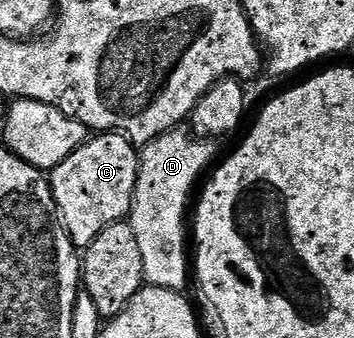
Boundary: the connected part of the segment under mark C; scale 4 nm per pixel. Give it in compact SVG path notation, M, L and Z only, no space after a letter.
M98 133L82 143L58 167L49 172L50 192L54 195L56 214L66 231L66 236L73 241L75 248L86 249L100 232L114 223L123 222L134 206L134 190L138 184L139 148L124 135L117 133Z

